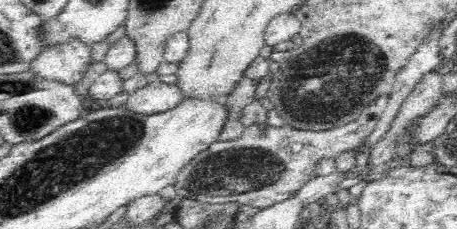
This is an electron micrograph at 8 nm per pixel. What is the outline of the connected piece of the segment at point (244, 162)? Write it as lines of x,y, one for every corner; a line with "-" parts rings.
389,92
382,93
377,99
374,99
358,116
355,121
351,121
351,123
346,123
345,125
334,127
331,129
326,129
323,131
313,131
313,130
302,130
302,129
295,129
292,128
289,125
284,125
281,127
274,127
273,125
268,124
259,124
259,125
253,125
253,127
247,127
243,130
243,133
239,139
235,139
235,141
217,141
217,143
214,143
209,147
209,149
206,149
203,151
203,153
199,153
197,157
194,157
183,169
177,174
176,181
175,181
175,188
180,197
183,196
193,196
197,199
203,200
204,203
229,203
229,202
235,202
239,203
240,205
247,205
251,206
253,208
260,208
265,209
267,207
271,207
273,205
276,205
277,203
280,203
280,201
283,201
290,197
290,193
292,191
295,191
305,183
308,182
309,179
313,176
313,165
315,165
316,161
319,158
325,157
325,156
333,156
333,158
337,157
338,153
342,149
347,148
356,148
359,143
364,141
375,129
375,126
377,125
377,122
381,119
381,116
383,113
385,113
385,109
388,105
389,101

